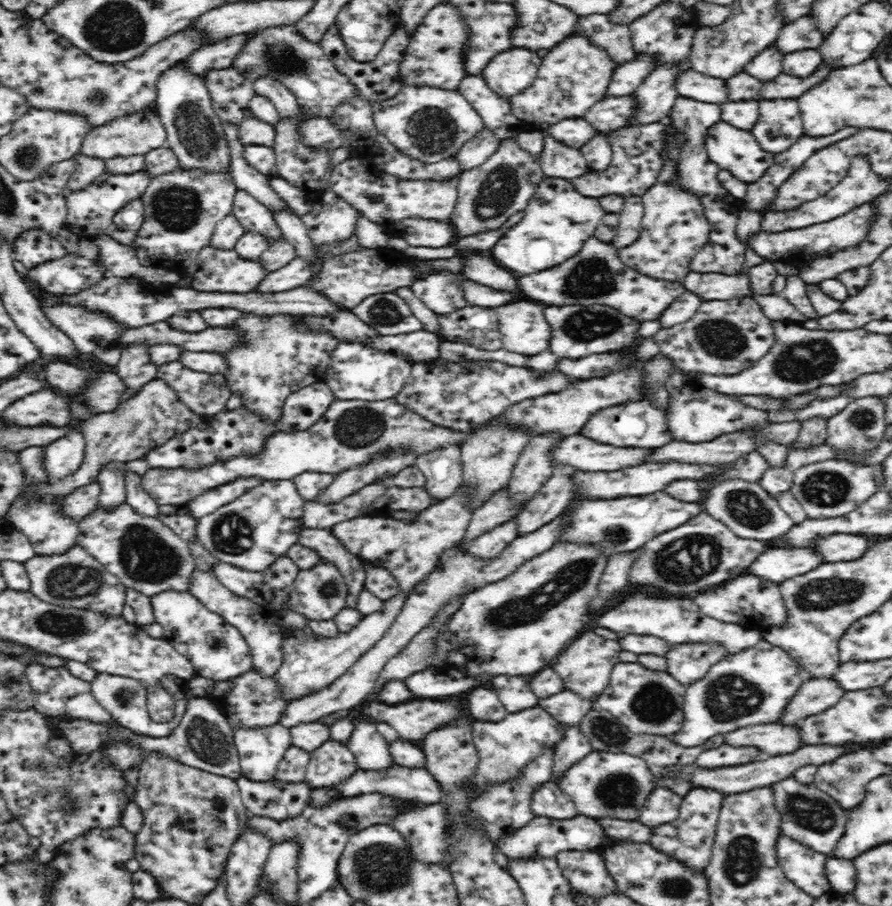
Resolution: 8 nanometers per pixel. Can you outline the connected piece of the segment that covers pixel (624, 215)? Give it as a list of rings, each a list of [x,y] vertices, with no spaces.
[[[628,196],[624,199],[619,216],[619,225],[616,238],[611,244],[616,248],[628,248],[636,243],[642,231],[641,220],[644,214],[644,205],[641,196]]]

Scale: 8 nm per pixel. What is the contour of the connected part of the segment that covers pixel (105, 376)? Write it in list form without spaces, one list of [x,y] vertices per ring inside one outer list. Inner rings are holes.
[[[110,371],[102,372],[96,381],[93,381],[82,391],[80,399],[88,403],[88,407],[97,413],[112,412],[121,402],[121,396],[126,390],[126,383],[118,374]]]

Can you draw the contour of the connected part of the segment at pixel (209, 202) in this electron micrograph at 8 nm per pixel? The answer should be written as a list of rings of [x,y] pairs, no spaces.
[[[179,166],[170,173],[150,179],[141,196],[144,222],[132,245],[140,264],[178,271],[194,266],[197,255],[210,245],[217,224],[232,212],[237,190],[227,170],[207,172],[202,168]]]

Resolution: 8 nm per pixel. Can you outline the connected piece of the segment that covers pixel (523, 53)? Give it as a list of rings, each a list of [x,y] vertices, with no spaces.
[[[512,47],[496,53],[481,70],[486,84],[498,95],[512,97],[536,78],[542,57],[527,48]]]

